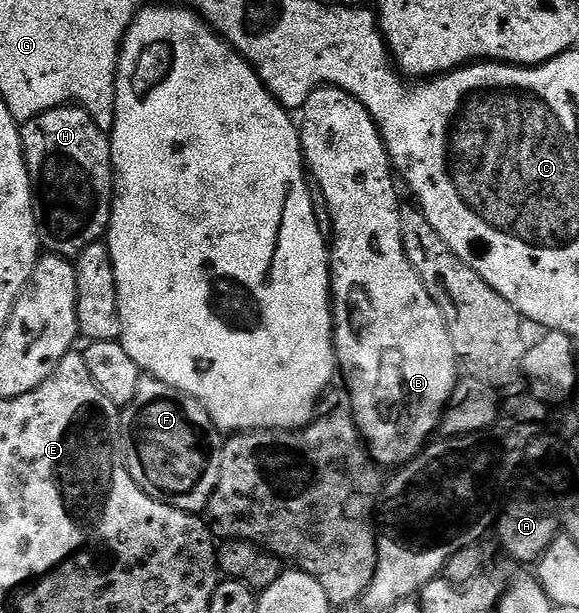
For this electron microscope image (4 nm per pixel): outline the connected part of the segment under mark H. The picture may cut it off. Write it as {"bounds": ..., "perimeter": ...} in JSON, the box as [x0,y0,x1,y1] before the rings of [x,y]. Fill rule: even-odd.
{"bounds":[20,104,114,256],"perimeter":[[[77,104],[46,110],[32,120],[21,123],[20,129],[22,151],[30,173],[30,184],[34,187],[38,241],[49,253],[76,256],[89,242],[99,241],[110,225],[110,208],[114,205],[114,165],[107,131],[100,129],[90,113]]]}

